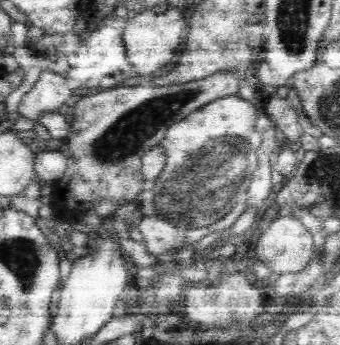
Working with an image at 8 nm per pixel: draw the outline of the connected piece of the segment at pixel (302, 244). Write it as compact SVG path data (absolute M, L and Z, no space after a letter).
M292 213L275 215L271 223L263 229L261 235L257 236L255 255L260 262L269 267L272 273L276 273L278 276L305 271L309 261L315 255L313 235L305 229L297 217L293 217Z

